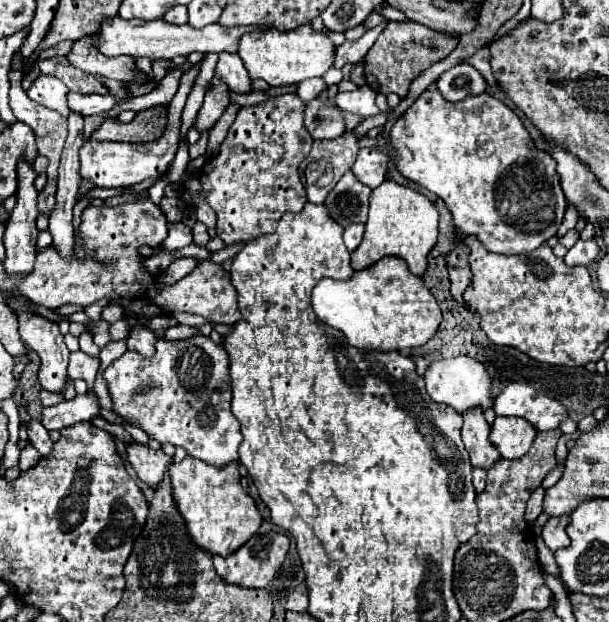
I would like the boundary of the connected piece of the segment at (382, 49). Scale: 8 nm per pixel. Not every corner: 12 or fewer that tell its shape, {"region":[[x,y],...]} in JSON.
{"region":[[387,22],[363,60],[375,92],[407,94],[457,38]]}

